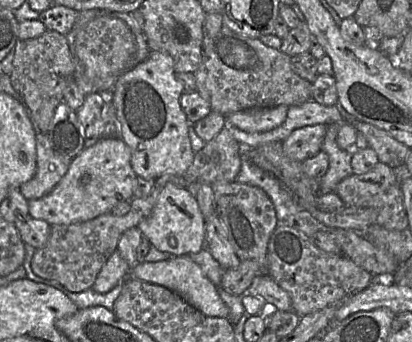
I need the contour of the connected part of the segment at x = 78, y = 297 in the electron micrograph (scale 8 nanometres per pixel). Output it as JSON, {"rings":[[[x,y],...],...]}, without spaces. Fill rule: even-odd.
{"rings":[[[27,272],[26,277],[32,281],[50,285],[61,290],[79,309],[104,307],[108,310],[112,310],[115,301],[119,298],[123,289],[123,283],[120,283],[114,289],[105,294],[97,293],[92,288],[83,292],[71,292],[57,281],[41,278],[34,272]]]}

